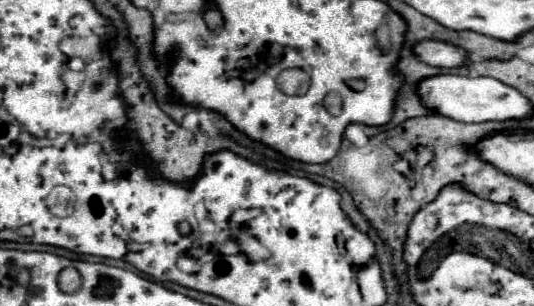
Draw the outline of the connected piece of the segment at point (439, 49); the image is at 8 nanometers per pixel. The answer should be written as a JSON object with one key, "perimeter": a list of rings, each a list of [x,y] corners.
{"perimeter":[[[419,41],[413,45],[413,53],[427,65],[433,67],[461,67],[469,59],[453,49],[453,45],[443,41]]]}

